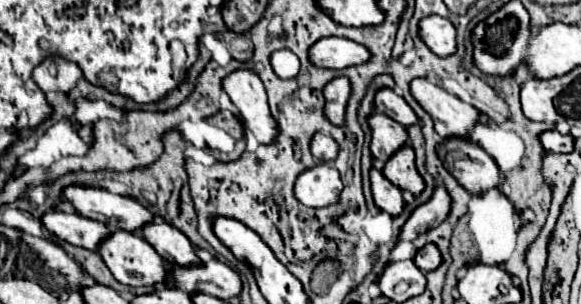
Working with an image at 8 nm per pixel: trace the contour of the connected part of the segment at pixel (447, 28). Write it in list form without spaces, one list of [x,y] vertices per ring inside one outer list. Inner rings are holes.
[[[425,16],[419,20],[419,38],[437,56],[449,56],[455,52],[455,28],[447,18]]]

